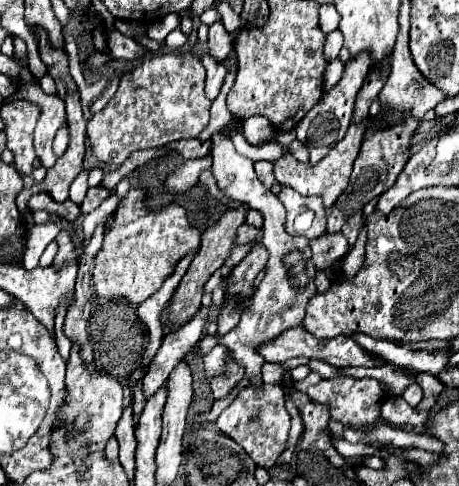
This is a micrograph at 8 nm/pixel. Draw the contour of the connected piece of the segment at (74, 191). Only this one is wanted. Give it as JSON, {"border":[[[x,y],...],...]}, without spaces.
{"border":[[[83,169],[83,171],[75,177],[75,181],[73,181],[73,185],[71,185],[71,195],[69,195],[69,199],[75,201],[77,205],[83,201],[85,193],[87,193],[87,189],[89,189],[87,177],[89,177],[89,169]]]}

